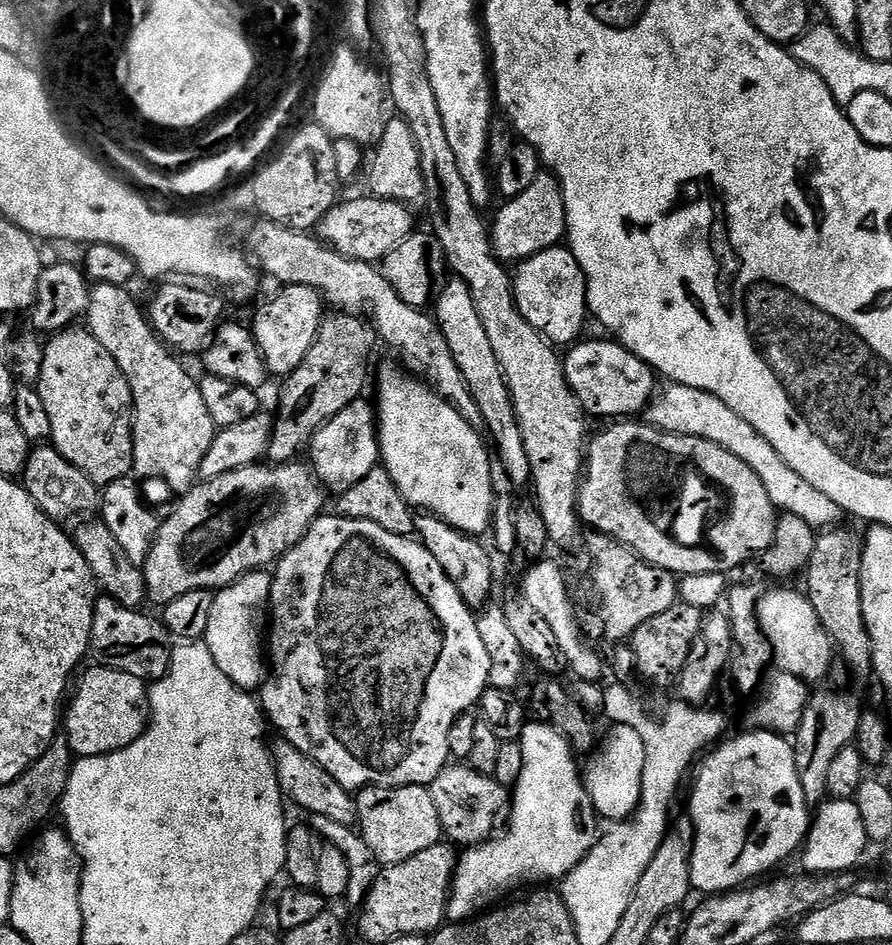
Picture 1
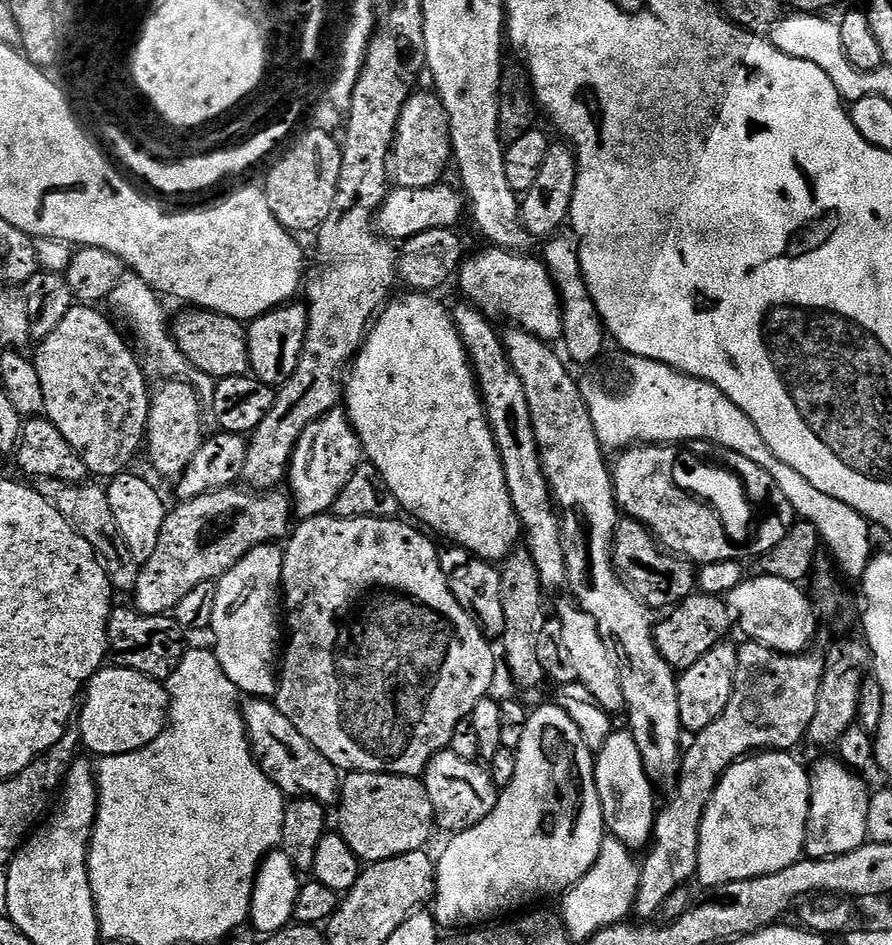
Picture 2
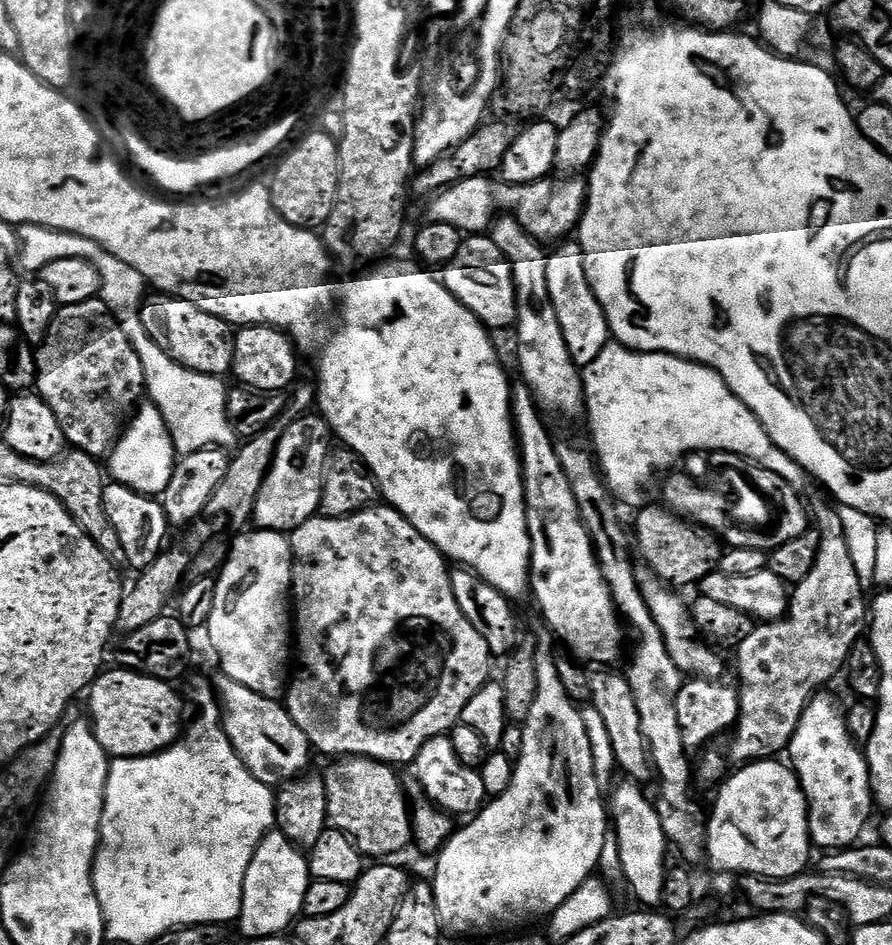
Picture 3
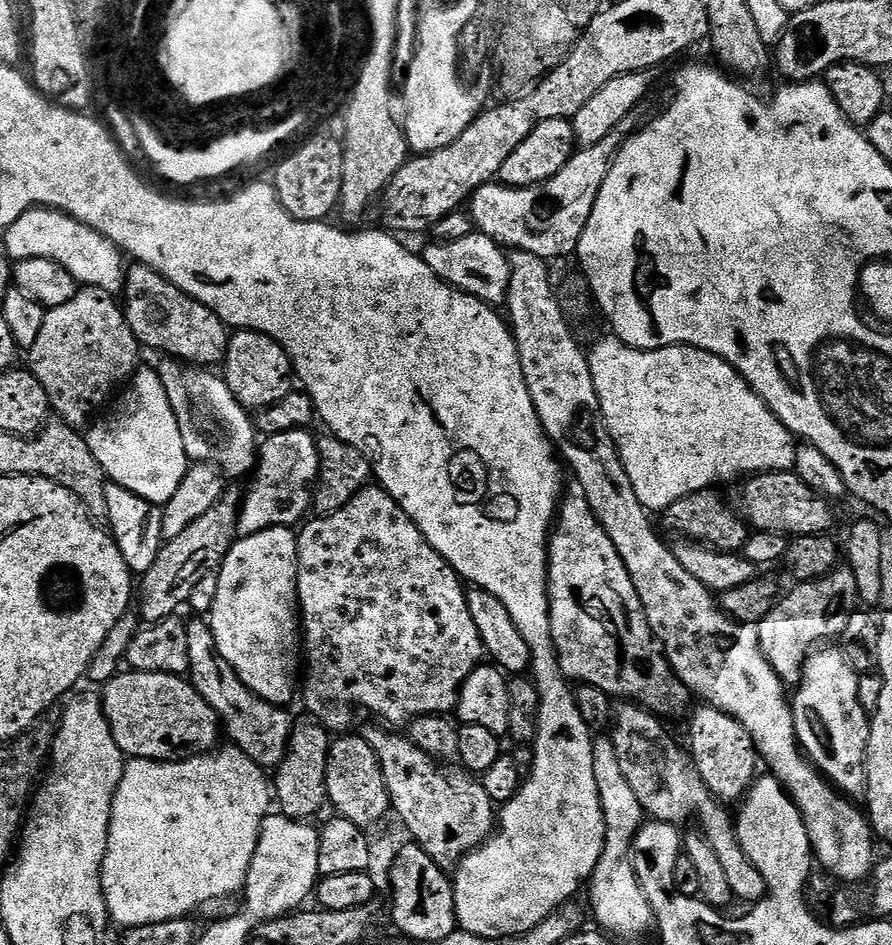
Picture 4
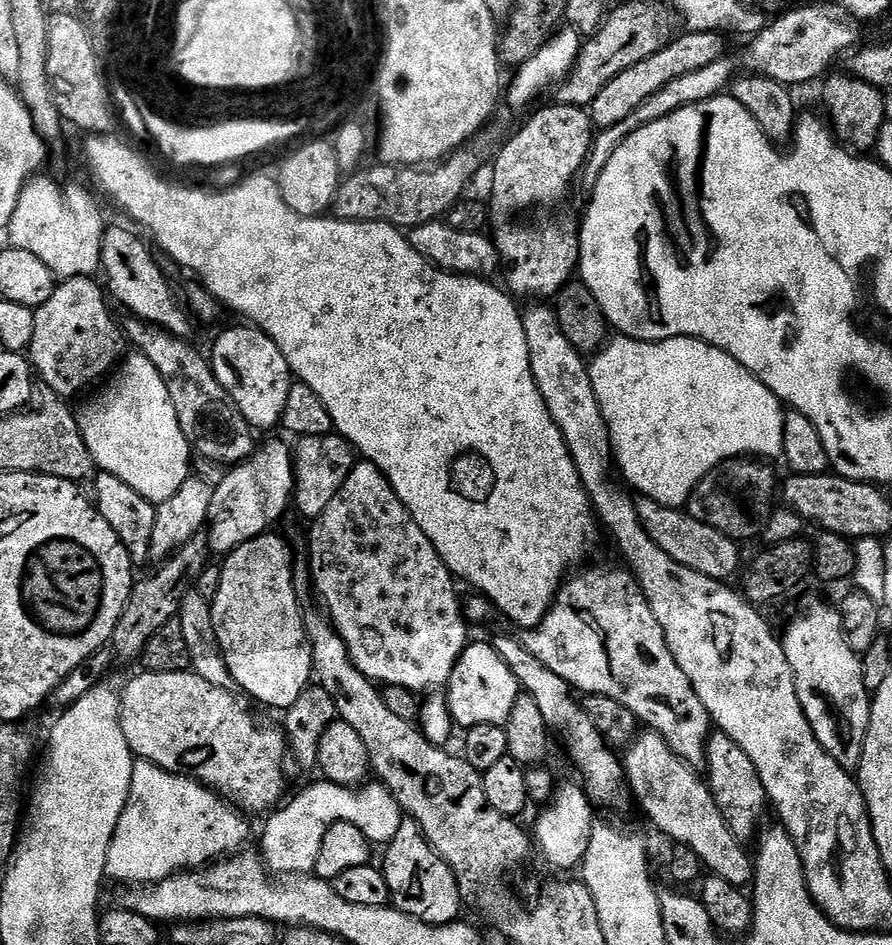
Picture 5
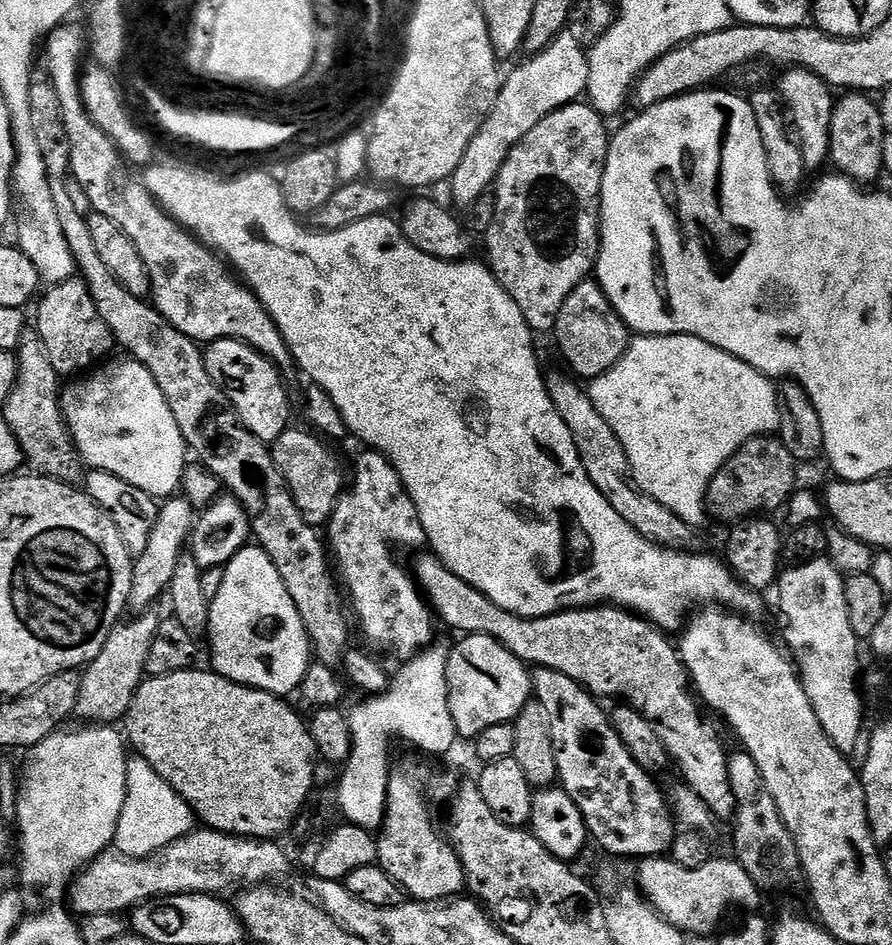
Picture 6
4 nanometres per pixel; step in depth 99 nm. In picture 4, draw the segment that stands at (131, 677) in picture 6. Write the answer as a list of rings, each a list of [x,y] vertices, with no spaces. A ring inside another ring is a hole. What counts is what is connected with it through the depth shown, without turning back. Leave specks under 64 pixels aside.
[[[225,487],[220,500],[198,518],[178,538],[165,542],[160,548],[158,558],[154,558],[154,566],[143,573],[144,585],[138,588],[138,615],[145,625],[157,624],[159,620],[167,620],[175,616],[188,603],[190,594],[194,594],[194,586],[202,582],[206,575],[215,573],[218,565],[228,556],[238,536],[238,521],[242,492],[239,487]]]

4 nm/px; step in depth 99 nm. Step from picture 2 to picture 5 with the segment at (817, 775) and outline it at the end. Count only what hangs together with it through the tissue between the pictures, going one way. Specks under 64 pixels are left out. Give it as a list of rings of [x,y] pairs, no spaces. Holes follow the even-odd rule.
[[[824,600],[806,601],[796,621],[782,632],[782,643],[790,670],[794,670],[798,702],[802,702],[814,738],[838,766],[859,769],[872,701],[862,678],[862,659],[846,642],[839,607]]]

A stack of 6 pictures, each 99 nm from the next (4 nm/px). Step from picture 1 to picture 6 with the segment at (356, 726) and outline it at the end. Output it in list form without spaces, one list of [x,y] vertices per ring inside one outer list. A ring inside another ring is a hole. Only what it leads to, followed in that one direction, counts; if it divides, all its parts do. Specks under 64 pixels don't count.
[[[364,450],[364,453],[357,458],[356,473],[353,476],[351,473],[350,491],[347,493],[346,502],[336,505],[334,514],[327,522],[326,544],[334,557],[334,568],[338,573],[339,583],[350,601],[355,623],[356,620],[360,623],[361,634],[374,647],[381,648],[384,652],[393,652],[396,656],[402,656],[401,658],[411,658],[419,655],[437,639],[437,617],[427,599],[422,595],[413,573],[409,569],[407,572],[392,557],[392,548],[423,549],[428,544],[428,536],[424,533],[424,527],[418,518],[418,510],[398,474],[398,470],[381,452]]]

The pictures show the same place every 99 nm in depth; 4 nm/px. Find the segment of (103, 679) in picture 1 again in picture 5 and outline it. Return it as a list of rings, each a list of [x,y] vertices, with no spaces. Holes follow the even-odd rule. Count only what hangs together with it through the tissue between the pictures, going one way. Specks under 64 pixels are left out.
[[[189,670],[186,672],[150,672],[141,671],[141,676],[136,676],[128,685],[125,686],[124,692],[119,693],[120,697],[120,725],[122,726],[122,734],[126,734],[126,742],[130,746],[133,757],[149,760],[151,764],[156,764],[162,770],[173,772],[176,776],[188,776],[191,780],[197,780],[199,784],[204,784],[213,792],[225,797],[229,804],[240,809],[241,813],[248,812],[264,812],[268,814],[273,811],[285,799],[284,796],[284,759],[289,759],[288,741],[285,733],[279,727],[276,728],[272,724],[267,724],[264,720],[259,720],[246,705],[240,700],[235,700],[231,695],[231,691],[218,686],[210,686],[210,682],[206,682],[202,678],[198,678],[196,673]]]

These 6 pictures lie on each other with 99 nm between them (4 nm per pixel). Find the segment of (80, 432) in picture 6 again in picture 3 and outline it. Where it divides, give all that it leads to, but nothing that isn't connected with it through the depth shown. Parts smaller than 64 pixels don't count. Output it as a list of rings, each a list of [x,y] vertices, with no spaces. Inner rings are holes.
[[[144,402],[137,407],[132,419],[121,432],[120,439],[112,445],[106,457],[106,468],[115,483],[133,488],[143,496],[156,498],[166,490],[177,459],[178,453],[162,414],[155,404]]]

